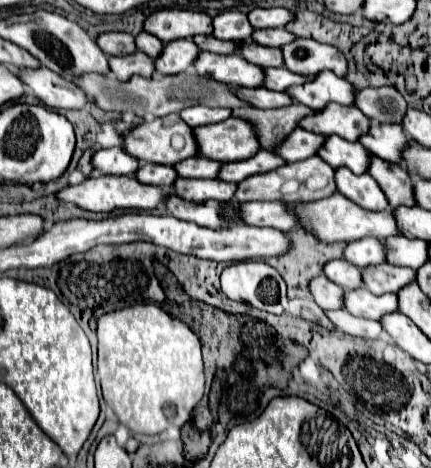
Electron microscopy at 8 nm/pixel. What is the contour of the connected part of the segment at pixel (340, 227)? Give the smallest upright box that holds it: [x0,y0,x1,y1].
[290,194,400,242]

